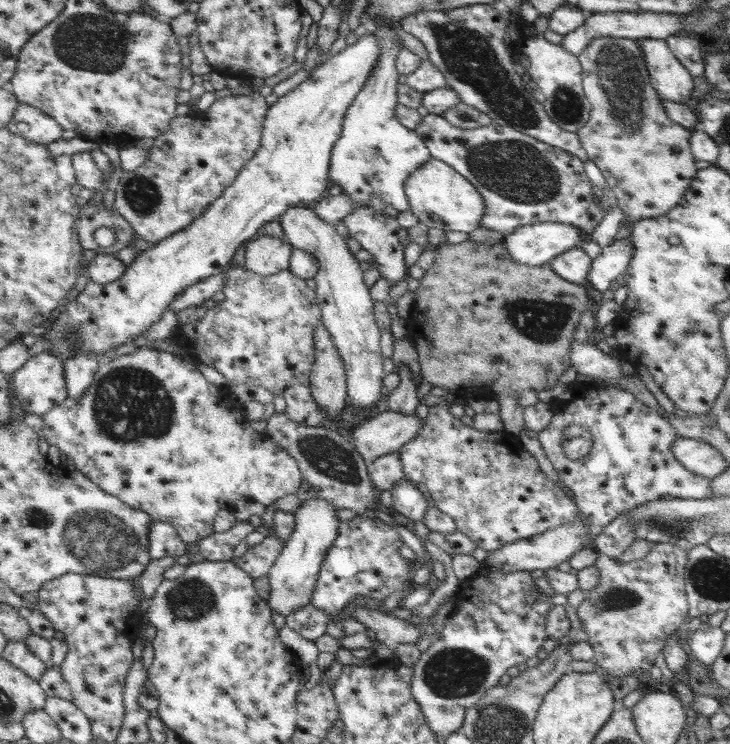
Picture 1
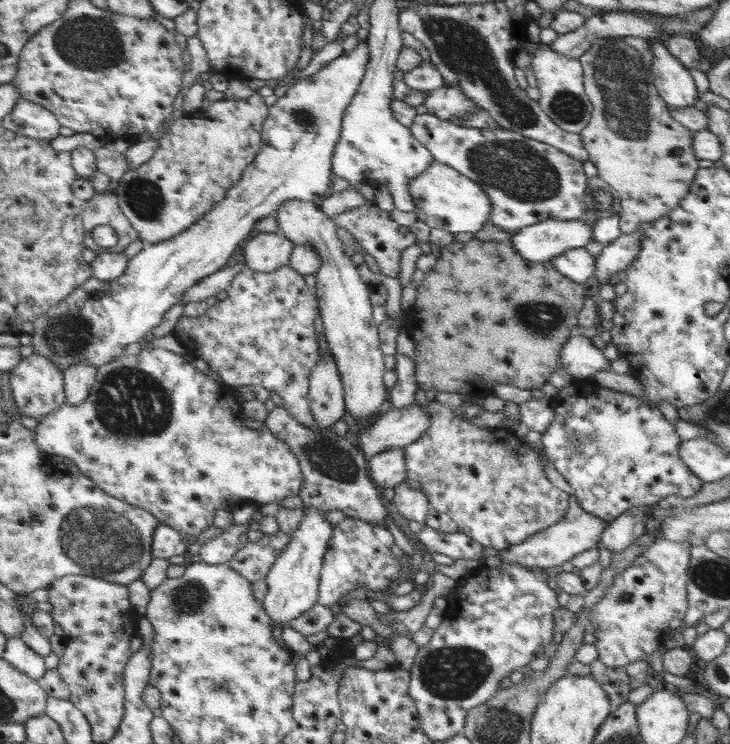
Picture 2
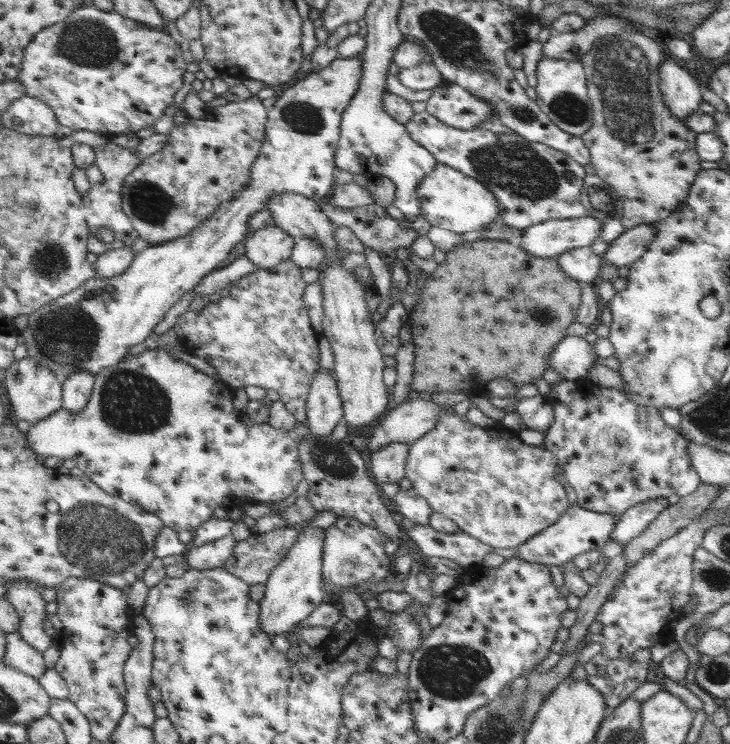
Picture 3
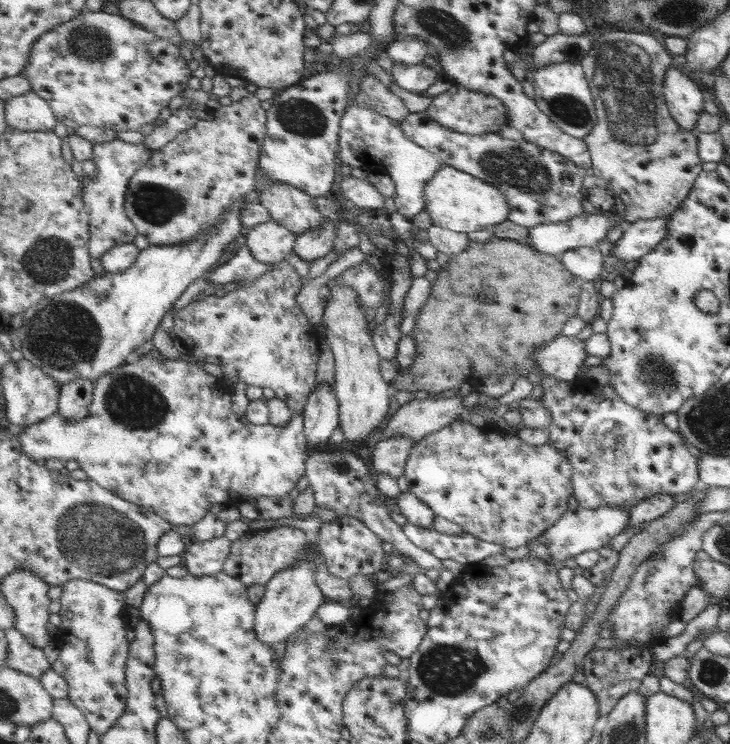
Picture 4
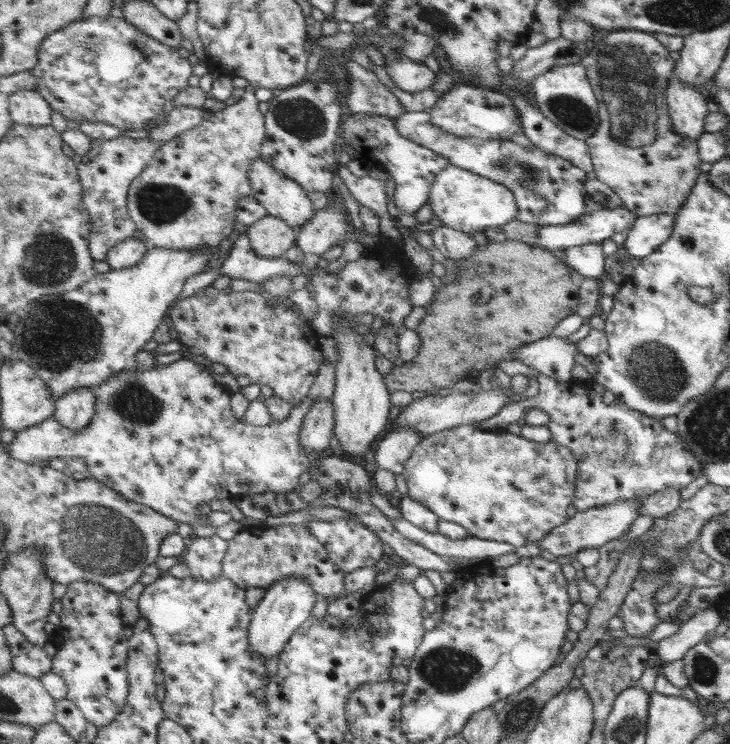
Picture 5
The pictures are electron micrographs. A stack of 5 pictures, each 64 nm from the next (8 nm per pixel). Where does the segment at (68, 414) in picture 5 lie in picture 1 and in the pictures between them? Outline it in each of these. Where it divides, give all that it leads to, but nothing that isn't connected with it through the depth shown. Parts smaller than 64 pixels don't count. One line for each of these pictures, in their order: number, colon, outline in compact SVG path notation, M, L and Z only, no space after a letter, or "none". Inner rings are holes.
1: M81 354L73 360L65 362L65 378L67 378L67 394L71 400L81 400L87 390L95 384L101 362L93 354Z
2: M89 364L73 366L65 370L65 390L67 390L67 404L81 406L89 400L93 386L97 384L97 370Z
3: M75 374L67 382L63 382L63 410L69 414L81 414L89 400L93 398L97 378L91 374Z
4: M77 382L67 384L59 396L59 416L65 420L79 424L87 416L91 416L91 406L95 400L95 384L93 382Z

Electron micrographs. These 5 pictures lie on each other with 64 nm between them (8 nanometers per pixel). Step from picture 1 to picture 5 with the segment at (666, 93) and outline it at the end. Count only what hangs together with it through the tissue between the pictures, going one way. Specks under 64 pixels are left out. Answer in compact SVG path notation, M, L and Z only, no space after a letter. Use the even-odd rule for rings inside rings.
M671 78L665 100L669 106L673 132L689 142L697 142L699 136L703 134L705 116L709 114L705 102L707 96L699 94L697 90L685 88L677 78Z

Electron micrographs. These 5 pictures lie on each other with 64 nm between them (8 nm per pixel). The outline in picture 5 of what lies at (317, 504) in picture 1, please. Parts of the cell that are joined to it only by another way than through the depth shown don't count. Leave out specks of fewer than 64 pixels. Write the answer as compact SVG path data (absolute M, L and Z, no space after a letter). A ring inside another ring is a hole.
M283 580L281 584L273 586L271 590L267 590L265 598L261 600L261 604L255 610L255 616L251 620L251 628L249 628L249 636L251 636L251 654L257 660L271 660L271 658L279 658L283 654L283 650L289 646L291 638L297 634L297 630L301 630L305 626L305 622L311 620L311 610L315 606L315 590L311 586L307 586L303 580Z

